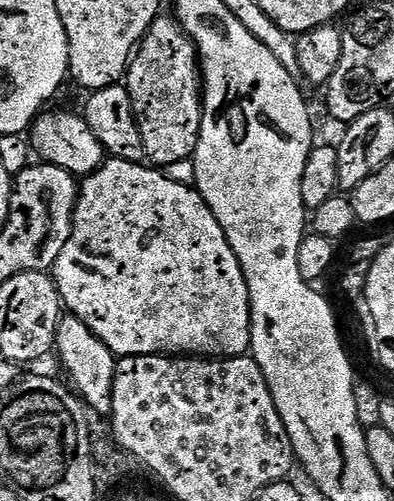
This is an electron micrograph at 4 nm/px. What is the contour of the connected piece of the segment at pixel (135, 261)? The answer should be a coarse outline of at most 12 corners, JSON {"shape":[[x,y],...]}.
{"shape":[[108,157],[53,267],[116,356],[243,356],[251,297],[194,185]]}

